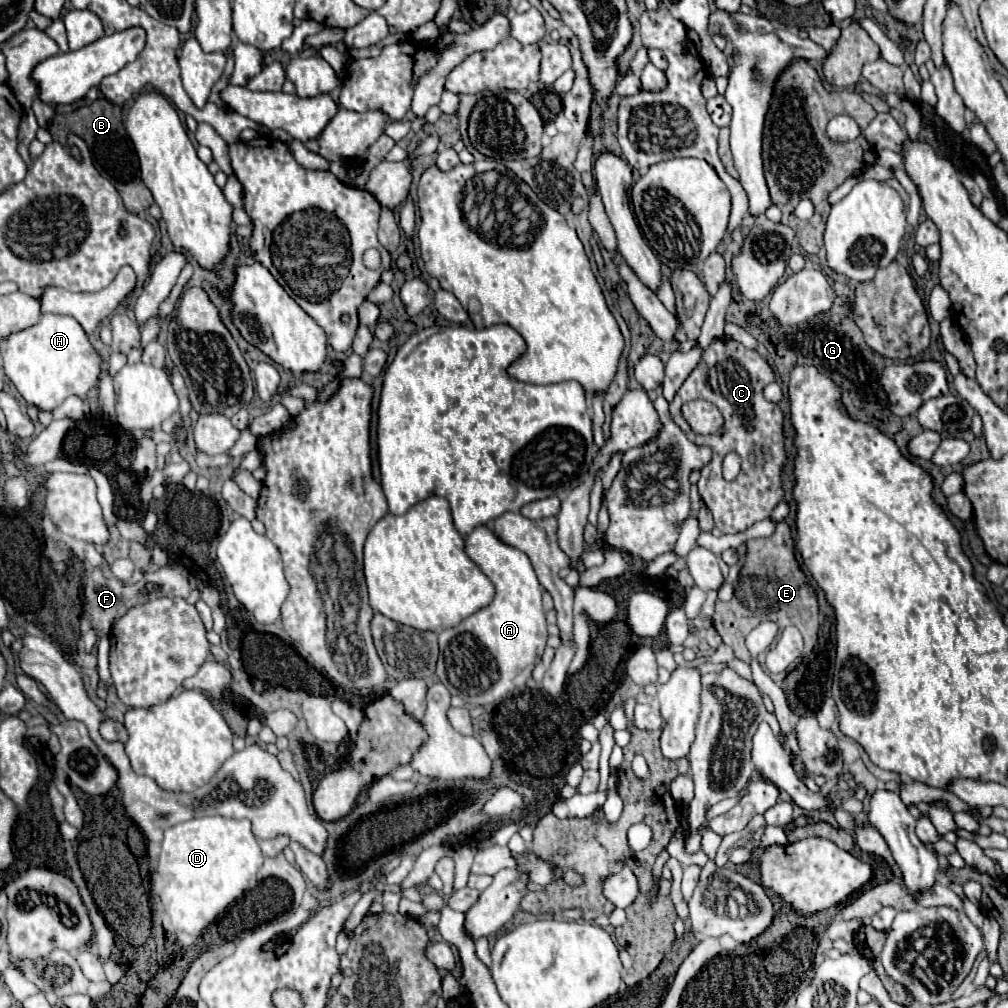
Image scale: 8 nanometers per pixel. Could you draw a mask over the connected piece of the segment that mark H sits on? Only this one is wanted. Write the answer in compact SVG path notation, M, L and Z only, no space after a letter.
M46 313L36 325L16 331L6 339L4 373L26 399L26 403L52 411L68 395L86 395L86 391L98 379L100 357L74 317Z

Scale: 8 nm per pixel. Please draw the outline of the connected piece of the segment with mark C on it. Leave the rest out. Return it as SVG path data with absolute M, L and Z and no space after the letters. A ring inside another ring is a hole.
M726 339L722 349L714 349L714 359L710 363L700 363L688 375L688 379L678 389L676 397L670 401L670 417L680 425L686 437L694 445L708 445L712 449L710 463L702 469L698 481L698 493L704 505L712 511L714 523L722 533L740 533L752 527L754 523L768 519L774 507L784 499L784 465L786 465L786 435L784 435L784 413L778 405L764 399L762 389L768 383L774 383L776 375L768 361L756 351L746 349L734 339ZM704 399L714 403L726 421L726 433L714 439L712 435L696 435L682 419L680 407L686 401ZM728 451L736 451L742 457L742 471L732 483L724 483L720 465Z

